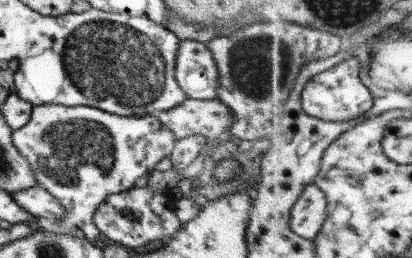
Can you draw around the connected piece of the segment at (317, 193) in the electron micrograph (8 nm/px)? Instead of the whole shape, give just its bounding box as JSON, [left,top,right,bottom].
[290,183,329,240]

